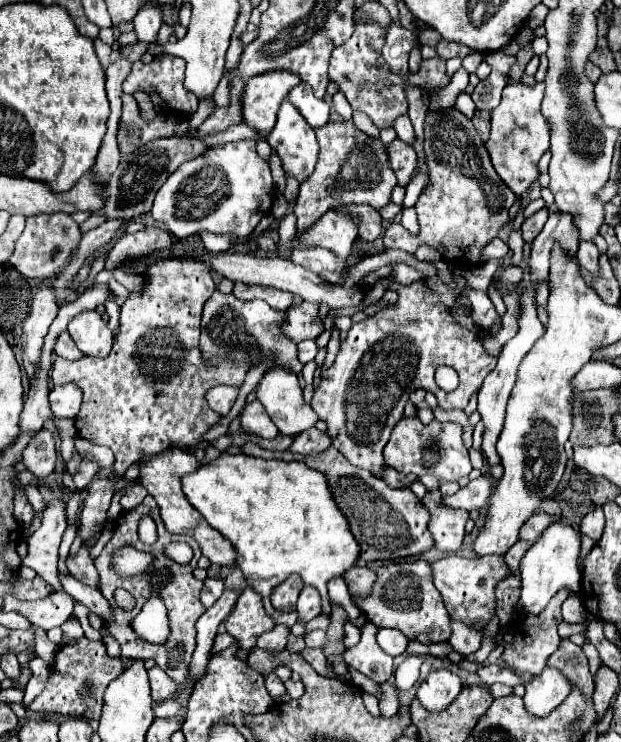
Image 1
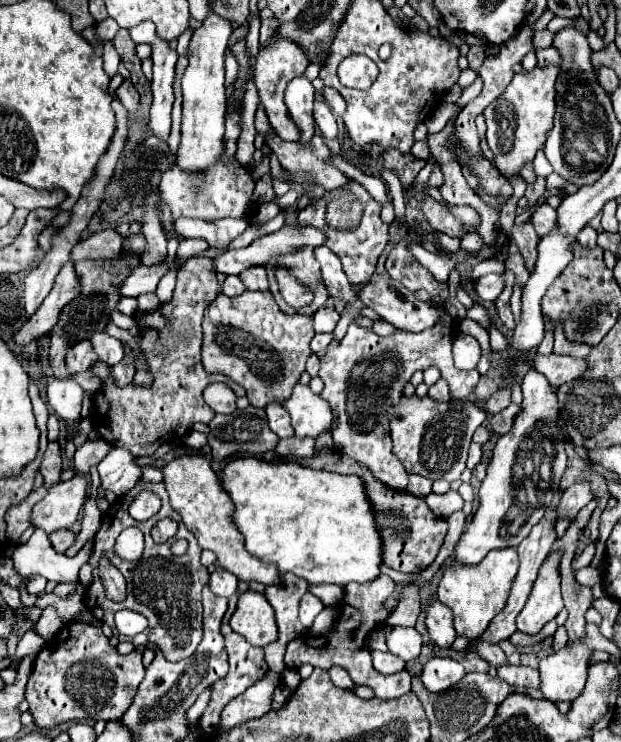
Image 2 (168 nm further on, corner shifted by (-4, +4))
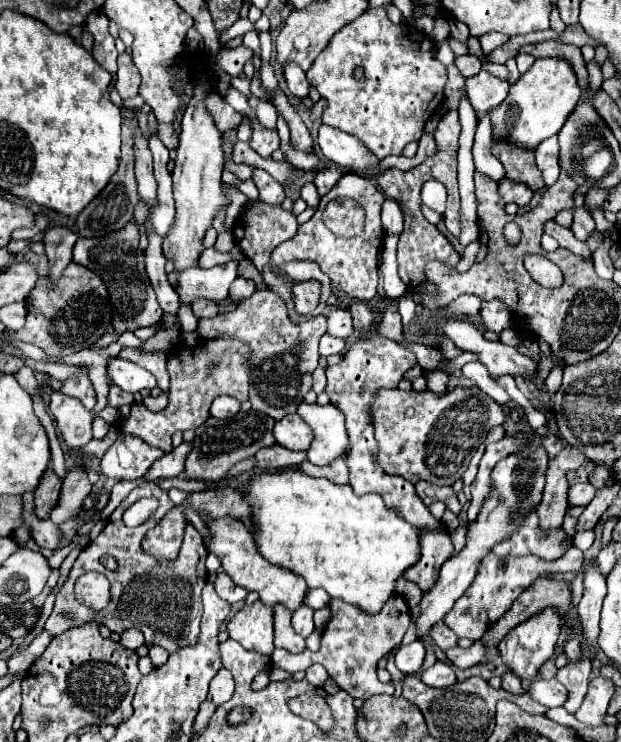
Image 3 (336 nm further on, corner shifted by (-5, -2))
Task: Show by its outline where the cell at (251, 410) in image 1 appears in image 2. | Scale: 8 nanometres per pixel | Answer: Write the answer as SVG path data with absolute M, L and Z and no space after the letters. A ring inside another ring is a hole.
M267 405L267 417L269 417L269 427L273 433L279 437L293 437L295 431L291 429L291 417L287 415L287 409L283 405Z

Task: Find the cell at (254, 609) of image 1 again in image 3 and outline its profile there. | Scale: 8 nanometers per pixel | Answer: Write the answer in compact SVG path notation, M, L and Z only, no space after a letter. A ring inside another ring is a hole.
M260 599L252 605L244 605L228 623L228 633L234 641L246 649L258 651L262 655L272 655L274 651L274 627L272 627L272 607Z

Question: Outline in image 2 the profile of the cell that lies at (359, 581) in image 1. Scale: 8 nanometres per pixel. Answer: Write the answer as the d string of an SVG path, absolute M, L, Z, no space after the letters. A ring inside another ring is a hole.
M379 575L375 581L367 585L359 583L349 583L343 587L343 601L341 601L341 617L335 621L333 629L325 637L309 637L301 635L295 641L287 645L285 653L285 665L289 669L299 669L305 663L311 663L321 669L329 669L333 665L339 665L347 669L349 677L353 679L355 685L367 685L375 691L377 697L385 699L395 699L411 691L411 675L405 669L399 673L391 675L381 675L373 669L371 665L371 649L365 645L367 635L375 627L385 627L387 617L393 613L393 609L385 607L385 601L391 597L395 591L395 583L387 575Z

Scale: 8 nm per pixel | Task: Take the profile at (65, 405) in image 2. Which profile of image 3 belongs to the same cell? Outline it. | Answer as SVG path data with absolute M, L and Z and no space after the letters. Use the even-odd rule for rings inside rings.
M54 391L50 397L50 413L60 429L62 439L68 447L78 449L92 441L92 413L84 409L84 405L64 395L62 391Z

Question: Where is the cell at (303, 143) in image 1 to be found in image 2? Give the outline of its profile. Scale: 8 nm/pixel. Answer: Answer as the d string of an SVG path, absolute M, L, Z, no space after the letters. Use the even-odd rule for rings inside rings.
M305 75L291 79L285 91L285 103L289 107L289 113L297 123L297 127L301 129L301 141L309 141L315 133L315 123L313 123L315 97L313 95L315 95L315 89Z

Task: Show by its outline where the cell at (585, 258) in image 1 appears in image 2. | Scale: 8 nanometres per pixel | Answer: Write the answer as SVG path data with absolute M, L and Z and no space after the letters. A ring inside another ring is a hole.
M585 225L585 227L579 231L577 241L579 241L583 247L597 247L597 231L595 231L591 225Z

